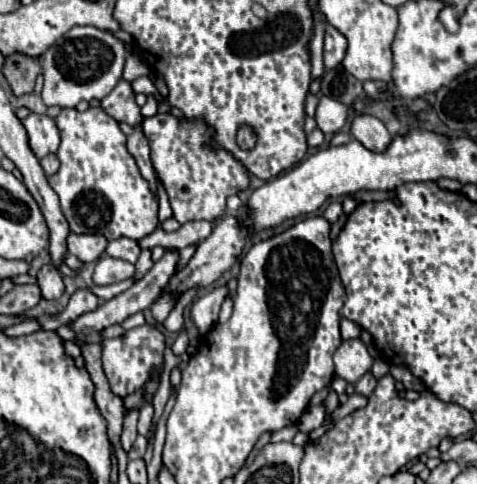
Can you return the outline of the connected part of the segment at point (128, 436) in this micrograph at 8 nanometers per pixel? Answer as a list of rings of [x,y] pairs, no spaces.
[[[131,409],[125,415],[125,423],[123,423],[123,435],[121,435],[121,445],[125,451],[131,449],[131,445],[135,443],[137,437],[137,419],[139,419],[139,409]]]

